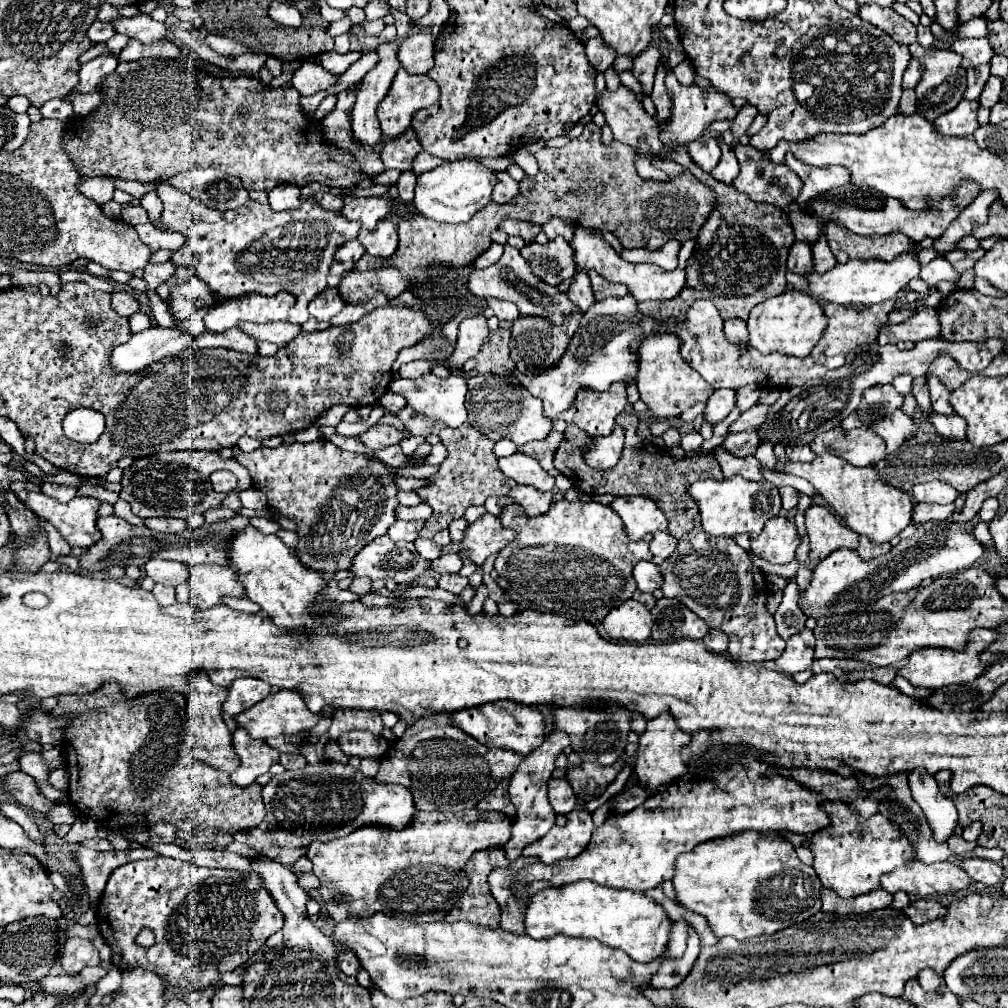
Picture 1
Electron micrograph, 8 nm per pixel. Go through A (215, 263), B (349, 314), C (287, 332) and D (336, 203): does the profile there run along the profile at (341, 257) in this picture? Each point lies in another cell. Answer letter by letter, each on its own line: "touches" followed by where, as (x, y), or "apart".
A: touches (336, 251)
B: apart
C: apart
D: apart

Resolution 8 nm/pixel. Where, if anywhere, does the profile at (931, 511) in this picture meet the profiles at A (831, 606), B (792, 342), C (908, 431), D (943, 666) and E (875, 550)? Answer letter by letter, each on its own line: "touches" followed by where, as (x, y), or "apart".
A: touches (936, 520)
B: apart
C: apart
D: apart
E: apart

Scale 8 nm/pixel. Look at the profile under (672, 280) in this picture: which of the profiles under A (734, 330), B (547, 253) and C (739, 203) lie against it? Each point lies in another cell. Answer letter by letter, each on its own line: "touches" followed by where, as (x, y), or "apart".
A: apart
B: touches (574, 255)
C: touches (680, 291)

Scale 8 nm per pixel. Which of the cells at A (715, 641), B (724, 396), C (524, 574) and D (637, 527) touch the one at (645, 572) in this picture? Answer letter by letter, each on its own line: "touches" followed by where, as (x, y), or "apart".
A: apart
B: apart
C: touches (633, 568)
D: apart

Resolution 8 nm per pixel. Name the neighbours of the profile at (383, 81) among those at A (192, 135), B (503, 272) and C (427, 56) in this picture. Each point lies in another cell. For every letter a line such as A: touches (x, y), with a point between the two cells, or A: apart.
A: touches (367, 146)
B: apart
C: touches (396, 53)

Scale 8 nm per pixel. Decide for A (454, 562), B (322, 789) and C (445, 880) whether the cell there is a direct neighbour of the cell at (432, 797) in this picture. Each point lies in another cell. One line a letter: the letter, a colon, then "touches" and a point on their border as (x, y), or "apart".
A: apart
B: touches (401, 785)
C: touches (446, 810)

